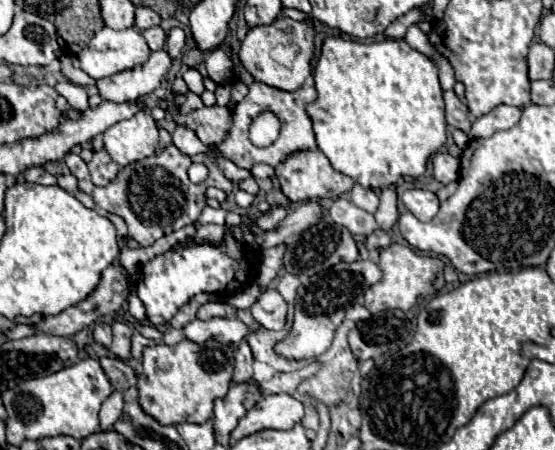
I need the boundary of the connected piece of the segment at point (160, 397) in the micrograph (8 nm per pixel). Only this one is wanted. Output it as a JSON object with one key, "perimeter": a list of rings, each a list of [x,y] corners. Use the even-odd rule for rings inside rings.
{"perimeter":[[[188,339],[176,345],[152,345],[144,349],[142,375],[138,377],[138,403],[162,425],[206,423],[212,417],[212,401],[224,397],[234,371],[234,351],[218,341],[204,345]]]}

